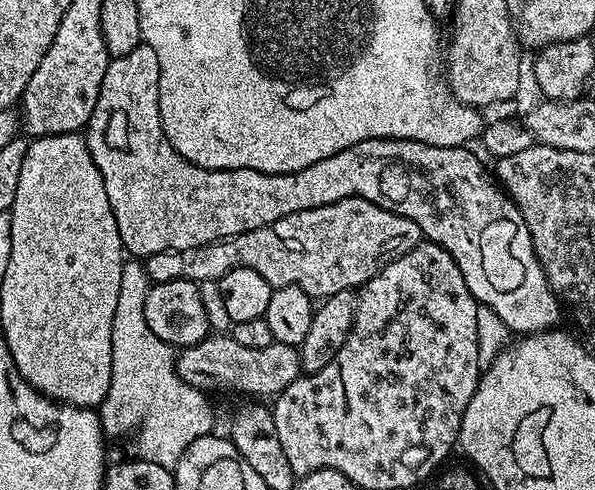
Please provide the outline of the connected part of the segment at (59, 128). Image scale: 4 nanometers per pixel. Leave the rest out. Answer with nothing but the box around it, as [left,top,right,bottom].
[22,28,561,336]

